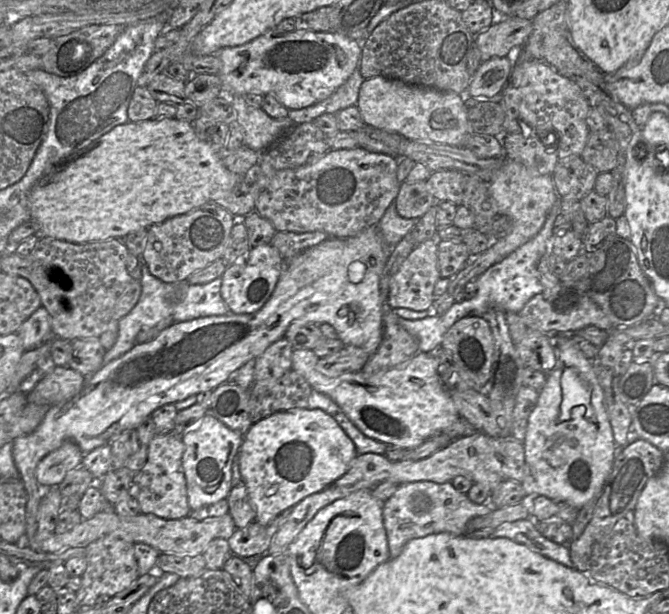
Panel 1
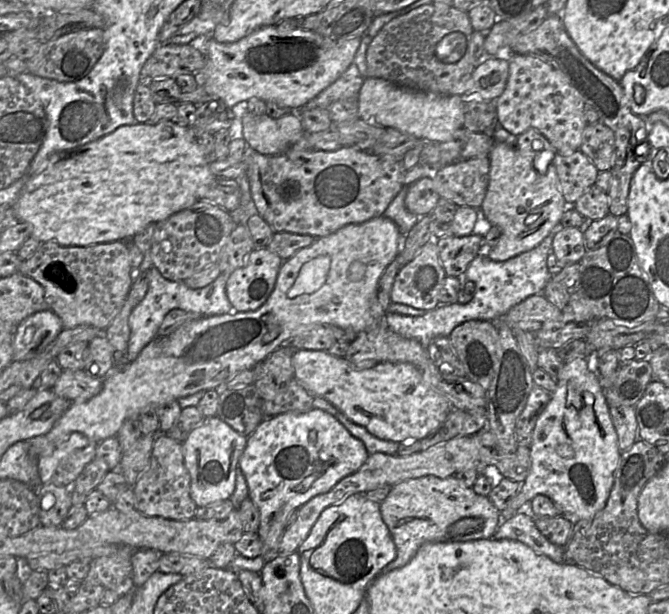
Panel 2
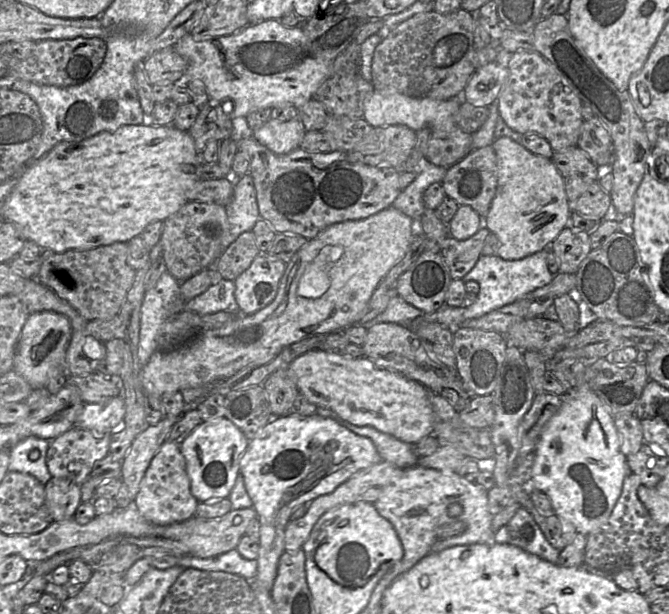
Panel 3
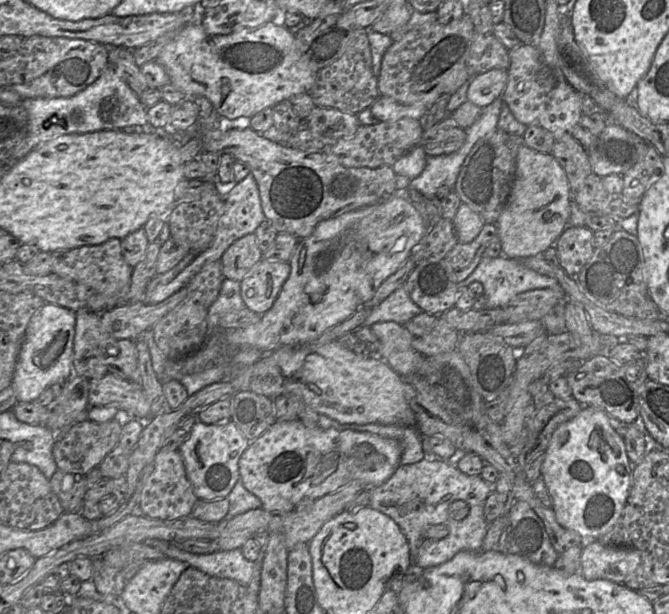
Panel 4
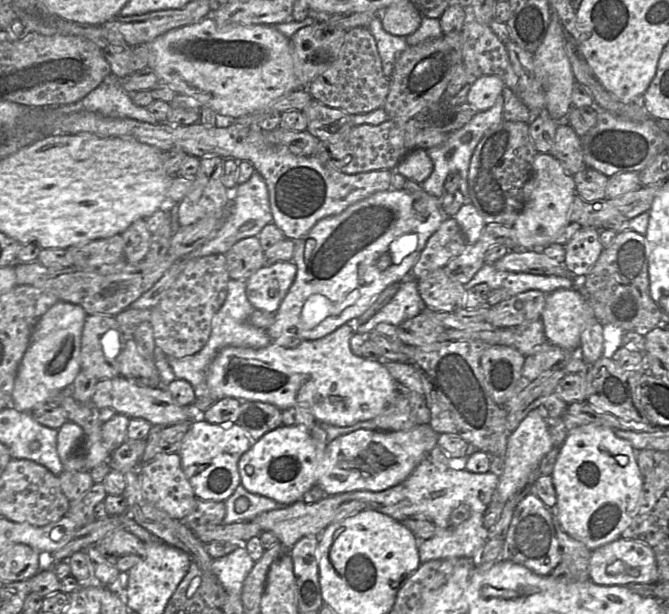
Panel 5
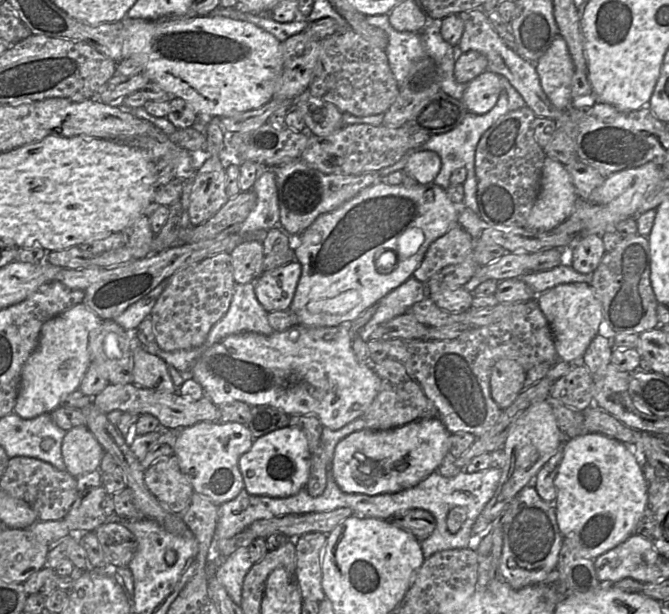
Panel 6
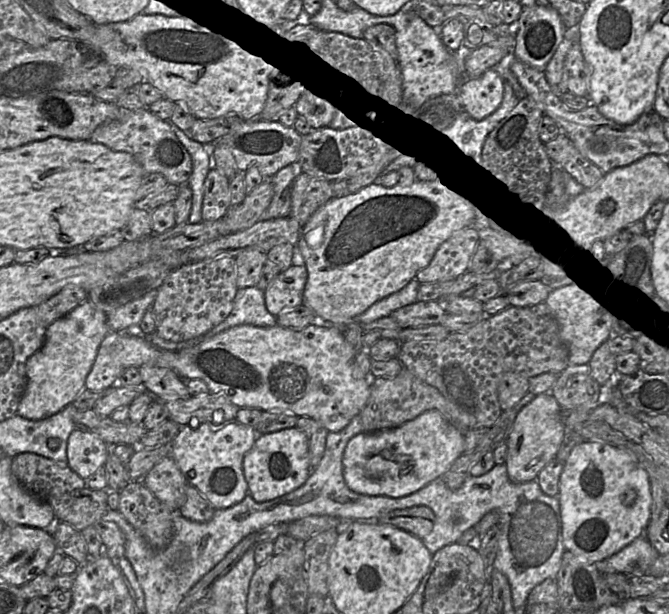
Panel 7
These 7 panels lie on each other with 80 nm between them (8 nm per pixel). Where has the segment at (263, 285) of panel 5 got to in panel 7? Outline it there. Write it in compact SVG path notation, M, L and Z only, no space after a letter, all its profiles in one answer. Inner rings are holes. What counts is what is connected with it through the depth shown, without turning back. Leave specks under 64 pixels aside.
M305 264L291 265L281 271L264 290L265 305L274 316L303 305L308 272Z

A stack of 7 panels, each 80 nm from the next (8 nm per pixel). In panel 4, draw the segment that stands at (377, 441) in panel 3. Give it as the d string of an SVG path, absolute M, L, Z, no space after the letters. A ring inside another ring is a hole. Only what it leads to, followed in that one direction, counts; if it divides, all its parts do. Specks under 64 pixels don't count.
M345 424L348 430L357 432L369 432L384 438L397 440L402 446L401 465L418 463L426 458L423 448L423 437L416 427L404 427L400 425L371 424L368 426L357 426L351 429L350 424Z

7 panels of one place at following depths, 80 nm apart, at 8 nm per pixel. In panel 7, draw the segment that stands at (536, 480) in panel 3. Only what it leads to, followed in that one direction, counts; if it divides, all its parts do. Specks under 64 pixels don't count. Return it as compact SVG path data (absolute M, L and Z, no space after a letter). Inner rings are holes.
M586 440L571 450L560 476L558 499L564 546L590 563L609 558L634 539L643 536L651 519L653 499L649 473L632 452L607 442ZM631 489L636 491L637 499L633 505L626 505L624 497Z

